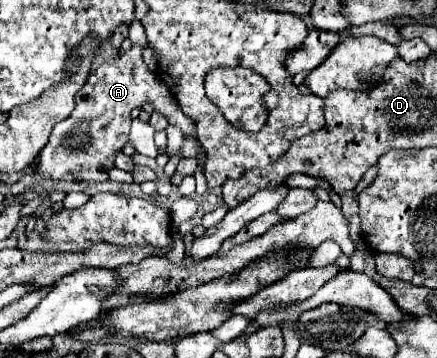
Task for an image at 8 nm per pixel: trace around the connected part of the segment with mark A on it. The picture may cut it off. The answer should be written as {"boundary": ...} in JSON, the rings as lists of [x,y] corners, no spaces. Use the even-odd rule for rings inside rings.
{"boundary":[[[138,44],[126,52],[120,50],[114,58],[104,60],[76,94],[74,112],[64,122],[54,126],[48,144],[38,156],[40,176],[50,180],[108,180],[108,172],[114,168],[116,152],[120,152],[128,142],[132,120],[130,112],[143,107],[146,102],[152,102],[154,110],[162,112],[170,124],[182,128],[184,136],[194,136],[192,120],[182,114],[170,88],[158,80],[160,76],[150,72],[144,64],[142,46]]]}

